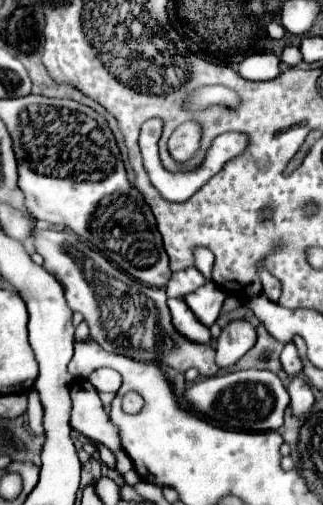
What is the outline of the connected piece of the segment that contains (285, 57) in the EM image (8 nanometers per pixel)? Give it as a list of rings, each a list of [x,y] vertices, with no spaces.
[[[289,45],[289,47],[283,51],[281,61],[283,61],[285,65],[289,65],[289,67],[295,67],[297,63],[303,61],[303,59],[301,59],[301,51],[299,51],[295,45]]]

